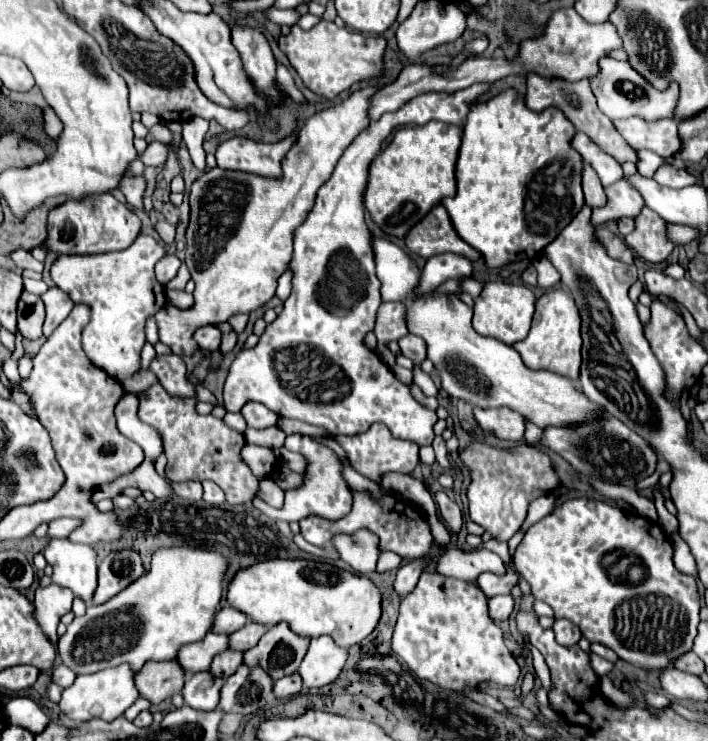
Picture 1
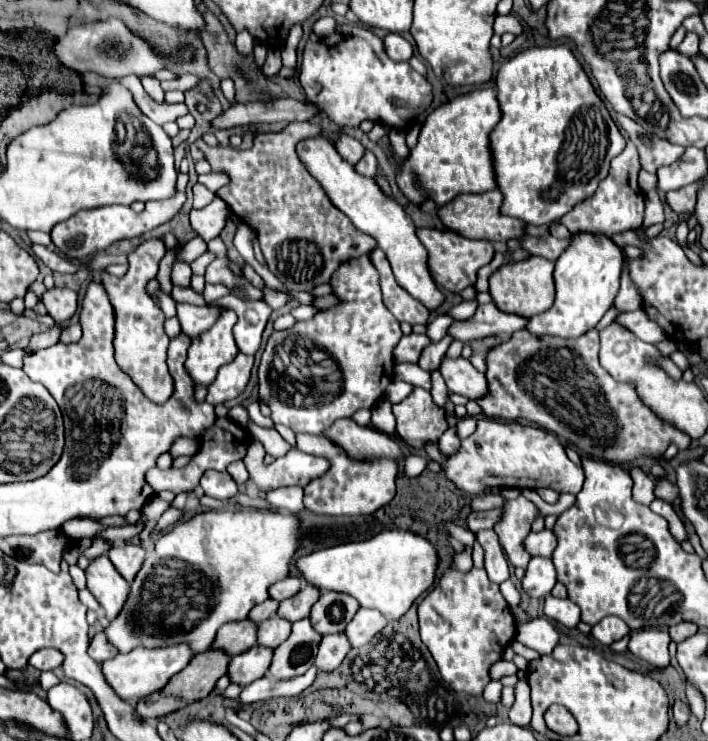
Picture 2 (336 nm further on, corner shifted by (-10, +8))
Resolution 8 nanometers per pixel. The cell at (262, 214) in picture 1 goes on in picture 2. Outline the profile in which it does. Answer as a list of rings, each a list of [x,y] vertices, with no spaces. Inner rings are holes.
[[[226,310],[210,330],[192,340],[186,360],[186,372],[196,386],[208,388],[216,380],[218,368],[222,364],[230,364],[236,358],[238,346],[232,336],[236,320],[238,316],[234,314],[234,310]]]

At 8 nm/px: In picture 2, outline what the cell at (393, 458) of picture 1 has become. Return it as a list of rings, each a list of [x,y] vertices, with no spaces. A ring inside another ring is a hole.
[[[414,386],[410,396],[394,404],[396,434],[402,436],[410,446],[422,448],[426,442],[438,442],[446,432],[446,410],[436,406],[430,392]]]

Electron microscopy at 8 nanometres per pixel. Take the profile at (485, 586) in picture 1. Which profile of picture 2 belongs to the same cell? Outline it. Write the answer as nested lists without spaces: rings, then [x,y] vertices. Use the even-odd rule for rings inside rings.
[[[540,530],[540,532],[530,532],[526,538],[526,550],[532,556],[546,556],[550,558],[558,540],[554,530]]]

